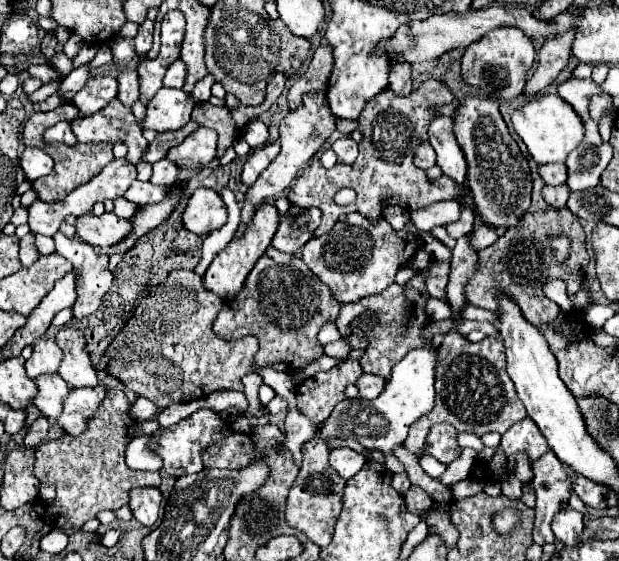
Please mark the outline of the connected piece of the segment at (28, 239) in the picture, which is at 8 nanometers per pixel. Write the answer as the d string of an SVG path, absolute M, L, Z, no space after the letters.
M34 233L24 235L24 237L20 239L20 261L22 261L22 265L28 267L28 265L32 265L34 261L38 261L38 257L40 257L40 253L38 253L38 249L36 249L36 245L34 245Z

